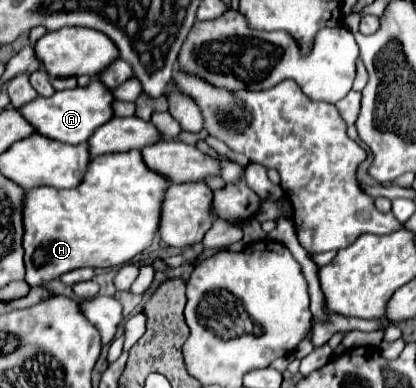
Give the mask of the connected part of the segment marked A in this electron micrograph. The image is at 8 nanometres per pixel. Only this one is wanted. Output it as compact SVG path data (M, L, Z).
M93 79L87 87L57 91L51 97L35 97L33 101L21 105L17 111L43 137L77 145L77 143L85 143L89 139L89 133L93 133L93 129L101 127L113 117L111 101L113 101L111 89L107 89L101 81Z

